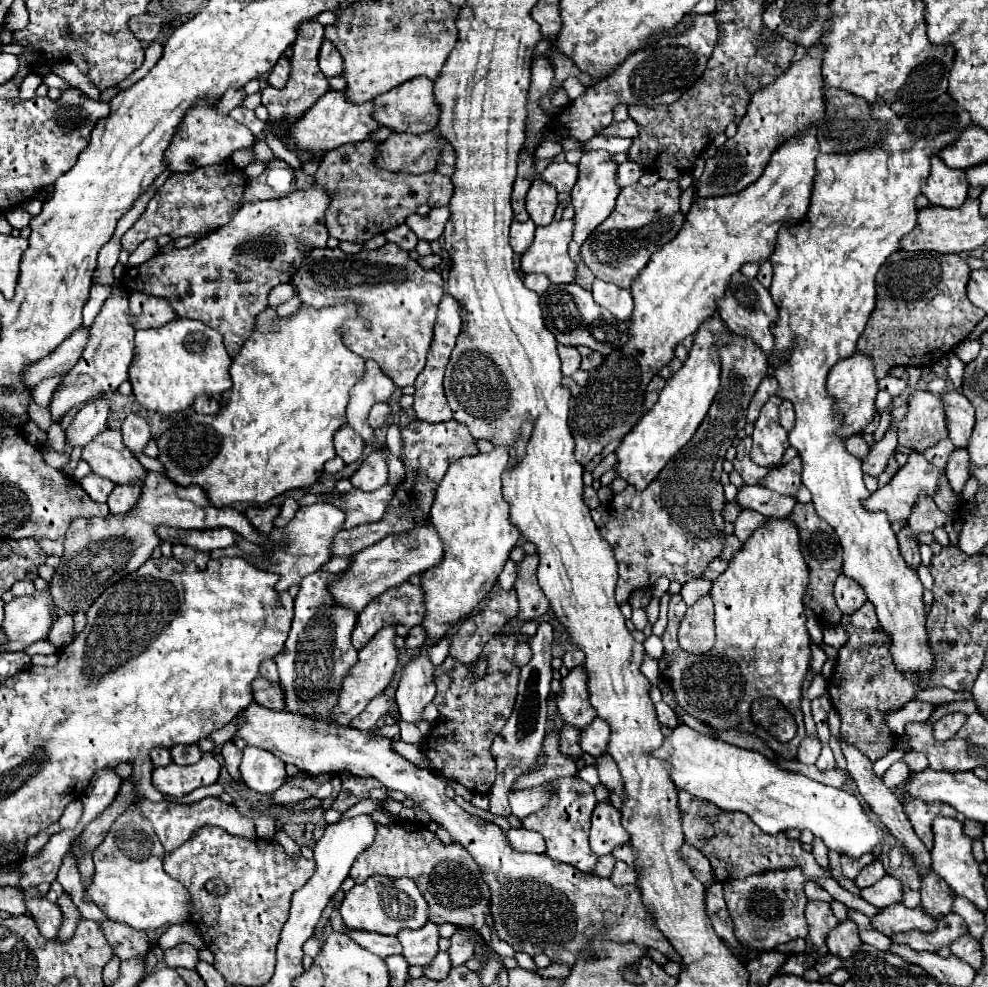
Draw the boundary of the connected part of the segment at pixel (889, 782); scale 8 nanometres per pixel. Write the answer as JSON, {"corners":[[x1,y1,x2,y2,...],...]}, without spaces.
{"corners":[[899,761,892,764,882,777,884,784,889,788,895,788,902,783,910,774,910,769,906,763]]}

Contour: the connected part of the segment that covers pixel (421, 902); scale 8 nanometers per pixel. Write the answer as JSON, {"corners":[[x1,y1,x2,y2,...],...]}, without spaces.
{"corners":[[370,876,364,884,356,884,346,892,340,914,344,924,350,930,366,930,376,934,398,934,402,928,418,930,428,922,428,906,420,890,414,886,412,878,388,878,388,876]]}

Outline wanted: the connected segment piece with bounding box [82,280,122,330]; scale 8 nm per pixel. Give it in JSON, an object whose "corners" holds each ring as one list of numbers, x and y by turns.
{"corners":[[118,280,115,286,102,286,102,284,94,284,94,286,92,286,90,298,88,298,86,306,84,306,84,324,82,324,82,328,86,326,86,330,88,330,88,328,94,324,94,318,100,314,102,306,104,306,104,302,106,302,106,298,108,298,108,294,110,294,114,288,121,286,121,280]]}

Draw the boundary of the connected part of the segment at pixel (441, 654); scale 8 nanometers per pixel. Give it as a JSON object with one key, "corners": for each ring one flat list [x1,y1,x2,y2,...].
{"corners":[[442,638,442,640,438,640,434,646,428,648,428,658,430,658,430,662,432,662,434,666,440,666,440,664,446,660,446,656,448,656,448,646,450,646,450,640,448,640,448,638]]}

